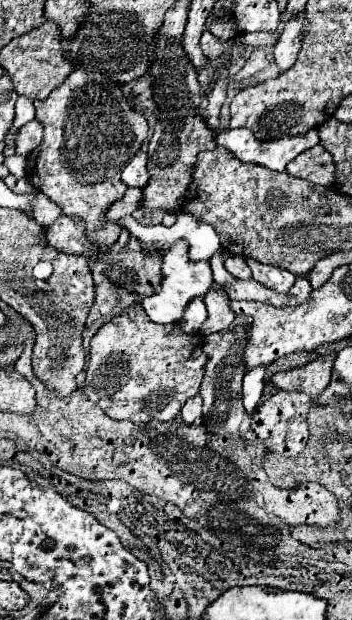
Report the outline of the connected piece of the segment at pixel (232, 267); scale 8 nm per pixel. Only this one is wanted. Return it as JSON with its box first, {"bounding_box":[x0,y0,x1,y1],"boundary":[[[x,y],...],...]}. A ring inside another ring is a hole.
{"bounding_box":[226,256,252,278],"boundary":[[[230,256],[230,258],[226,260],[226,270],[228,270],[234,278],[252,278],[250,268],[248,268],[248,264],[244,262],[242,256]]]}

